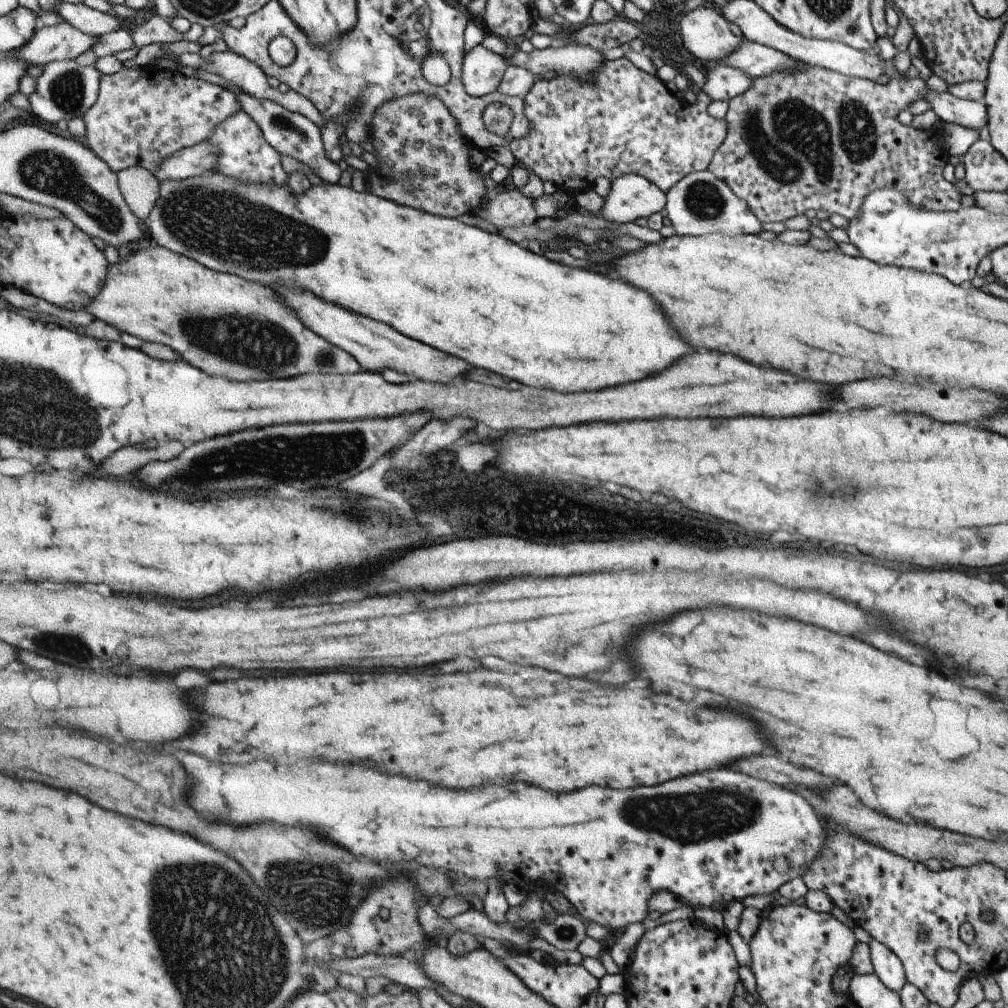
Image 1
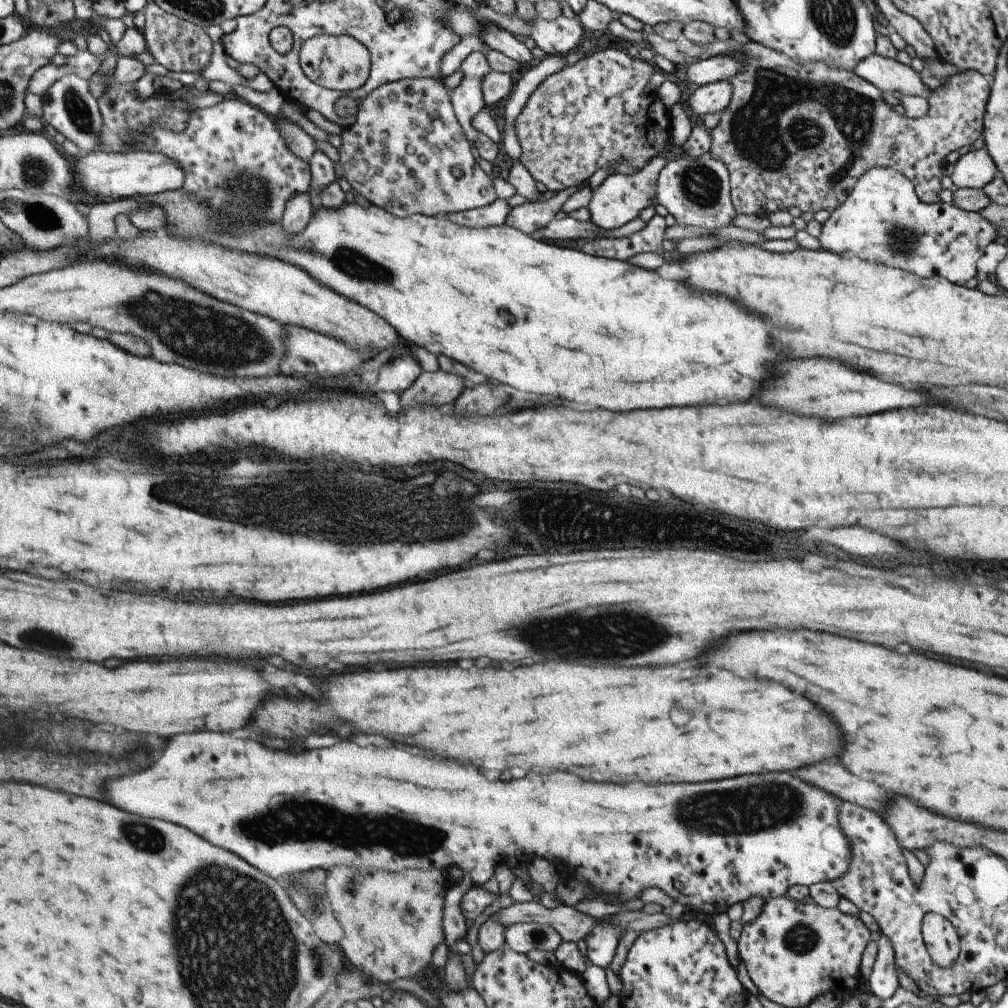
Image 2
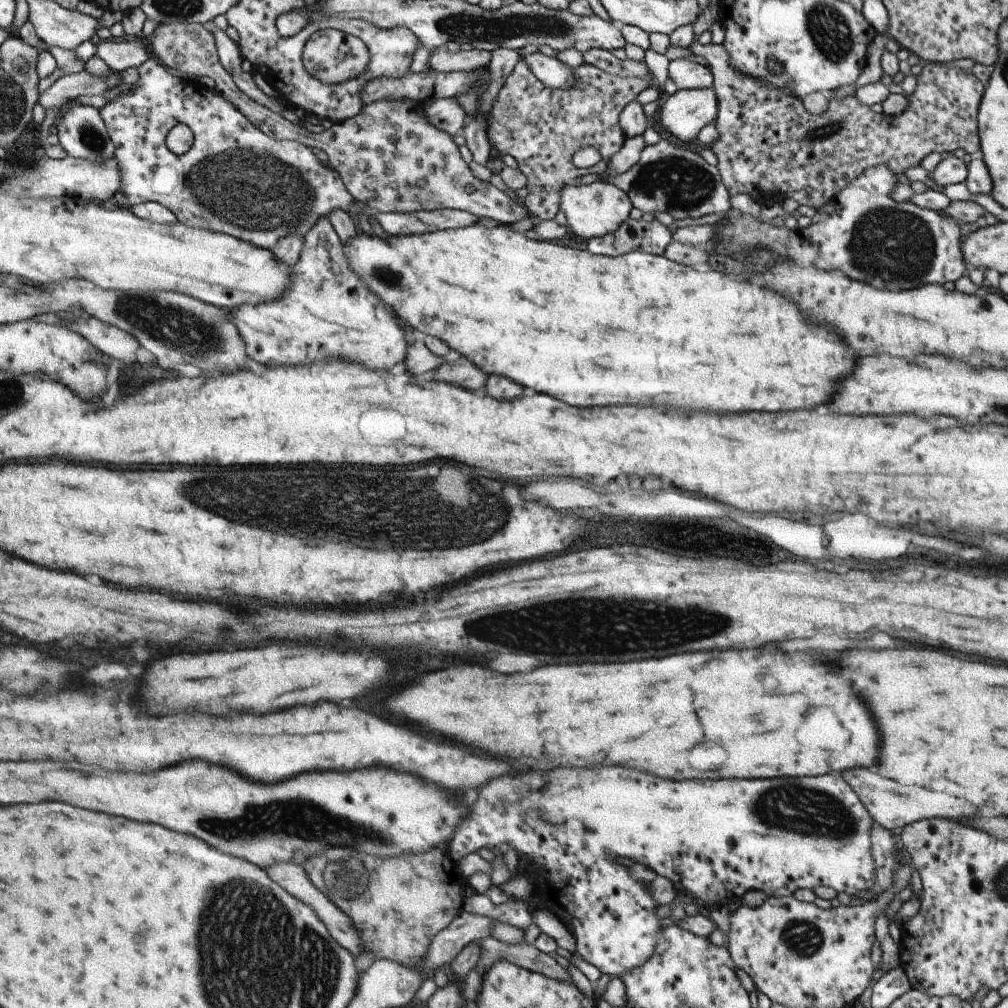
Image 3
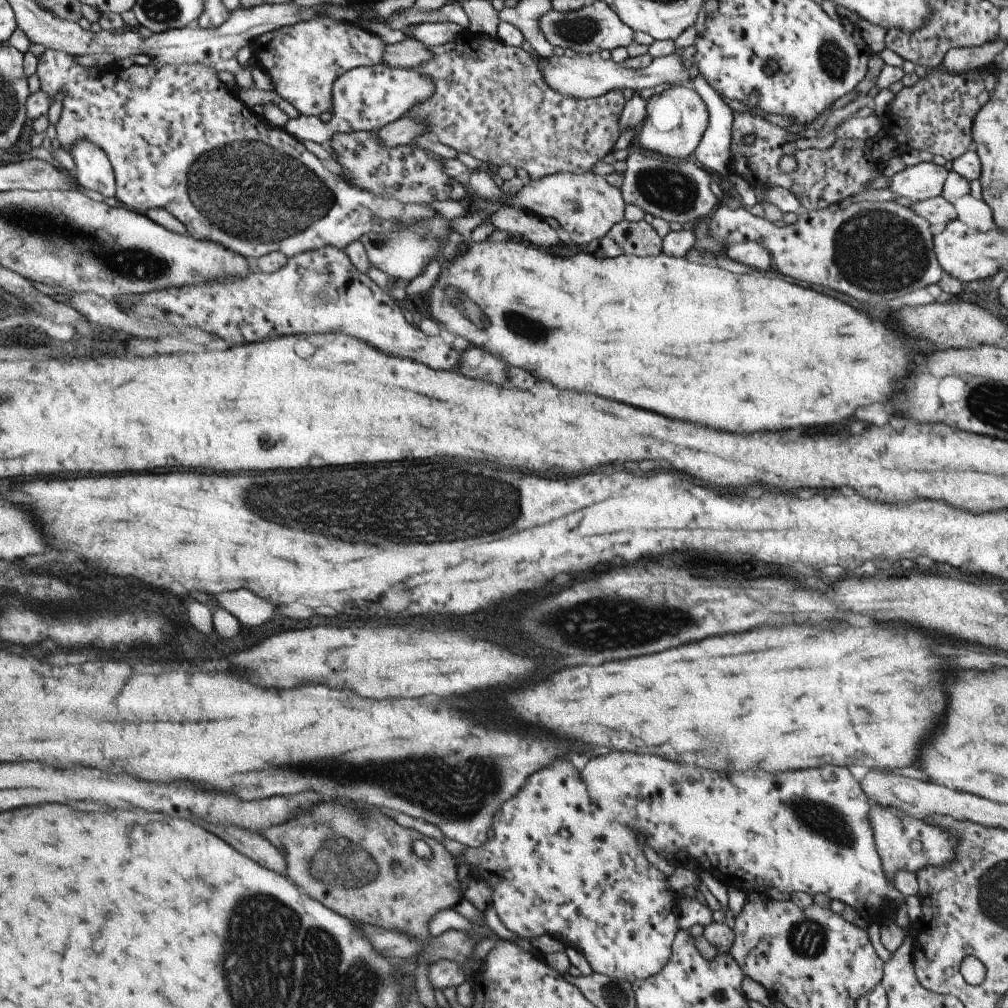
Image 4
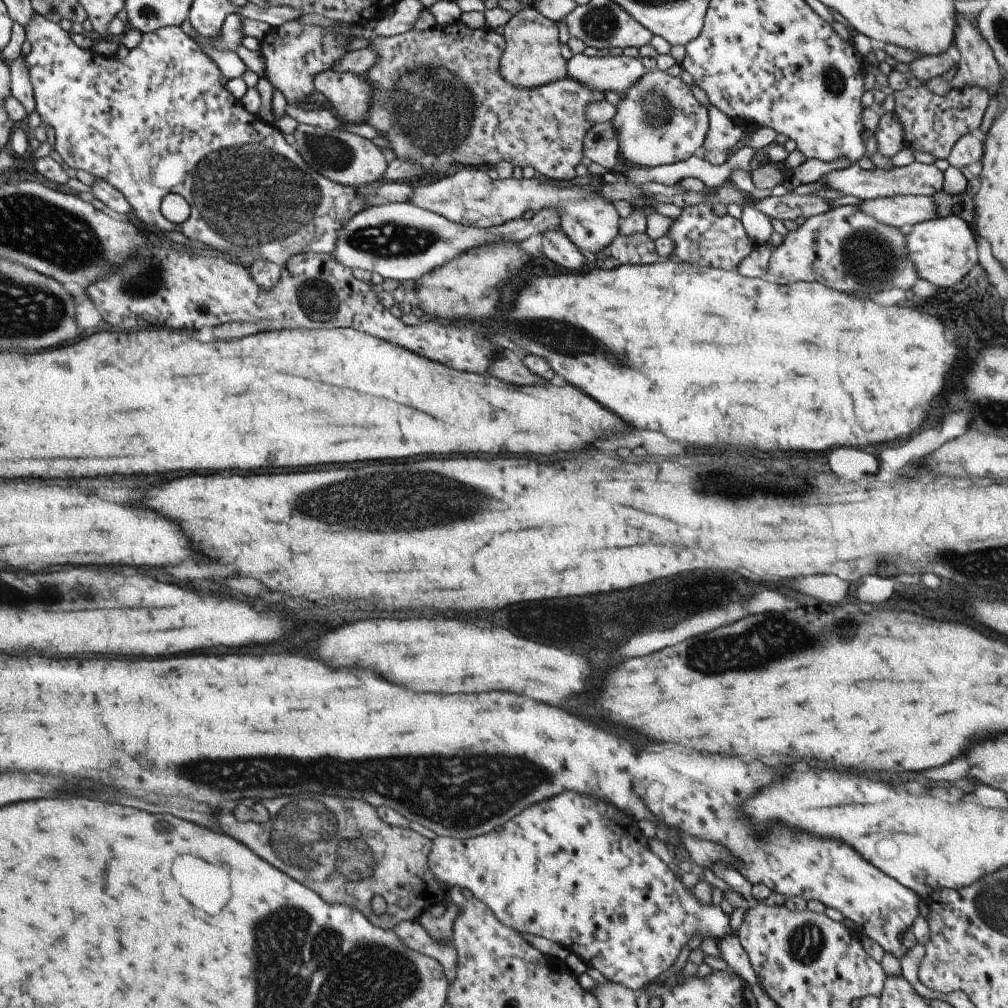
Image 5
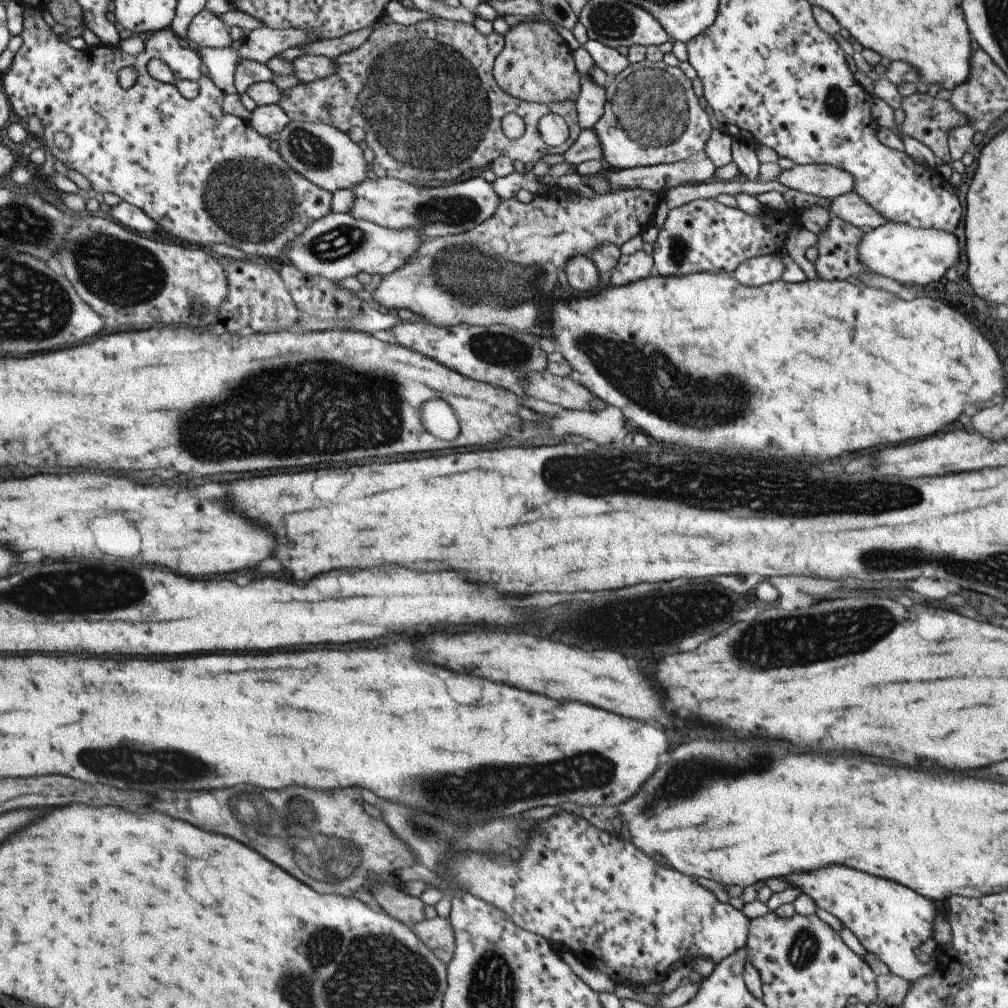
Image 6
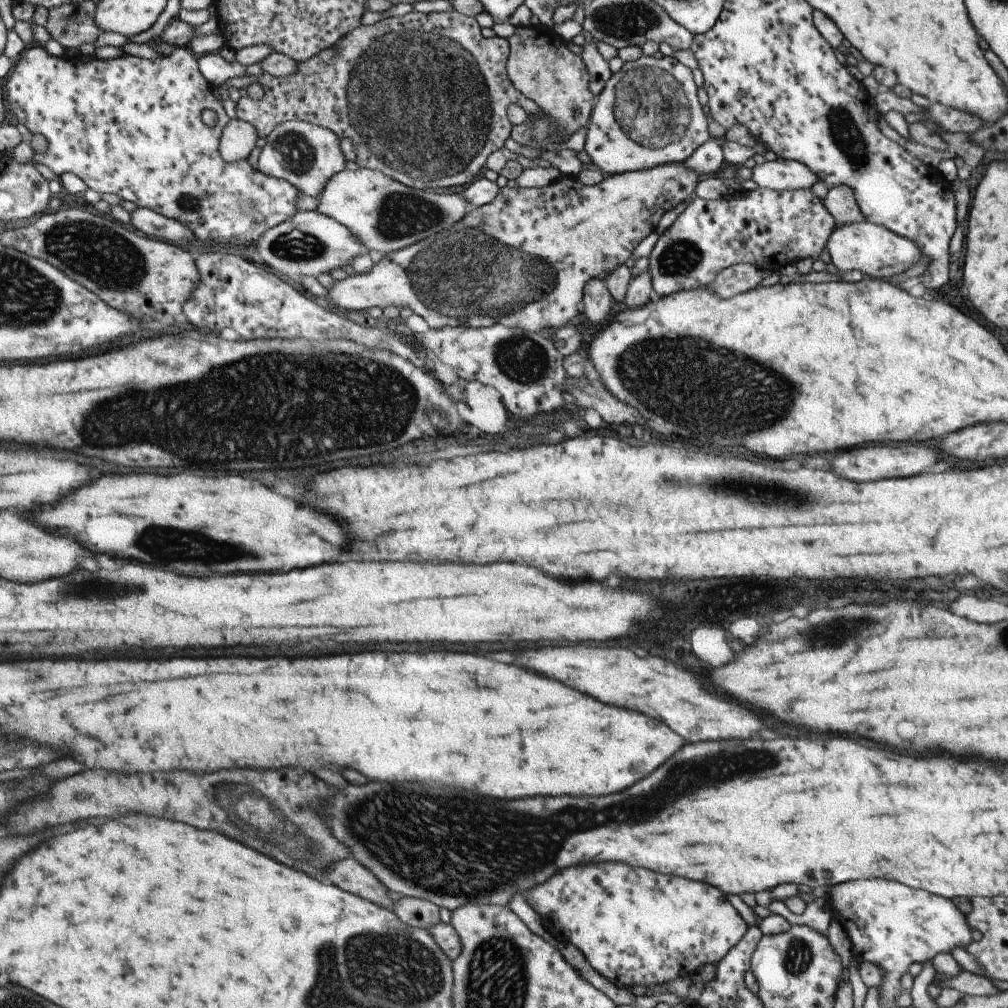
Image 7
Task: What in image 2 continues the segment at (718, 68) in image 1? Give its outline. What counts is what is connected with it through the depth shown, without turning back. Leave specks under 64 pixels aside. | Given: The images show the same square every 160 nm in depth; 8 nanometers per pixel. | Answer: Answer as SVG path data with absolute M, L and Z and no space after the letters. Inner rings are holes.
M713 81L698 86L687 98L684 108L692 110L695 116L702 118L707 113L721 112L729 102L732 86L729 81Z

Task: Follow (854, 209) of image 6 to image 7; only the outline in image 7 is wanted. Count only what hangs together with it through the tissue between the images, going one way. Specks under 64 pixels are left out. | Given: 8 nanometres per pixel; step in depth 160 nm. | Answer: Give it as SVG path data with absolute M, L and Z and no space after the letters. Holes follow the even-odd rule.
M845 185L828 188L822 203L837 227L865 221L852 195L852 190Z

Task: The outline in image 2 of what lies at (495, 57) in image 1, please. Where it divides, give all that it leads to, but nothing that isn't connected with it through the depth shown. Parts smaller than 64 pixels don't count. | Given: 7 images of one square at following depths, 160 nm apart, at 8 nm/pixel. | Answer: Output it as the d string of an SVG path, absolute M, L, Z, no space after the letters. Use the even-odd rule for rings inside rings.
M472 51L463 58L458 71L461 78L457 88L450 92L450 103L466 139L473 143L478 132L471 127L469 121L485 106L481 83L490 68L482 53Z

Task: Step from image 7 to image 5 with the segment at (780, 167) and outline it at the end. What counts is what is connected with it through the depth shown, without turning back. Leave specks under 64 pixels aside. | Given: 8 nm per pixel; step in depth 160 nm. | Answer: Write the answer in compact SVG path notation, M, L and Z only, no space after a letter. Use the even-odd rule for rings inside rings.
M913 161L902 167L893 167L884 171L870 166L864 167L862 163L855 162L844 169L832 170L827 174L822 174L817 181L827 186L827 190L837 190L843 195L856 196L860 199L879 199L885 197L898 197L899 195L919 195L931 197L935 193L942 191L942 172L934 165L926 165Z

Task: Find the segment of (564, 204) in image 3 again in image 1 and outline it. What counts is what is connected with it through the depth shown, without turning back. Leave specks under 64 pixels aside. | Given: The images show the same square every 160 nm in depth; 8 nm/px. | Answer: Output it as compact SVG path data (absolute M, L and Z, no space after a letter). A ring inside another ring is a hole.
M626 174L611 181L600 217L621 224L633 222L637 217L659 213L665 203L665 193L657 185L645 177Z

